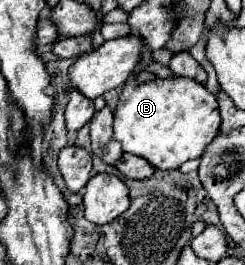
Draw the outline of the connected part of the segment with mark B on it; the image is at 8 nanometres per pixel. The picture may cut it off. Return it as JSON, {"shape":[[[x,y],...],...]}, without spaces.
{"shape":[[[130,77],[114,109],[114,139],[120,141],[122,151],[124,151],[120,161],[116,161],[116,169],[128,179],[148,179],[152,177],[154,169],[178,169],[182,163],[190,159],[198,159],[204,153],[208,143],[218,135],[220,121],[222,119],[218,113],[216,97],[202,83],[194,79],[172,77],[172,79],[154,79],[154,81],[138,85],[138,81]]]}

